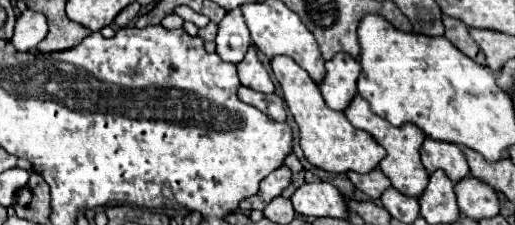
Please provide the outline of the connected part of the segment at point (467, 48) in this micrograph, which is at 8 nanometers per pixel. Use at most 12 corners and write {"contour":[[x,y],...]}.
{"contour":[[443,16],[445,38],[465,56],[485,64],[485,56],[457,18]]}

